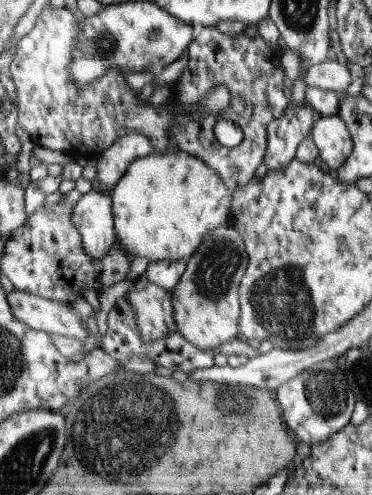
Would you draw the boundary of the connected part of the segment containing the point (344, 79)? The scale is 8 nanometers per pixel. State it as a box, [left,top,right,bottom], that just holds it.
[306,61,352,93]

